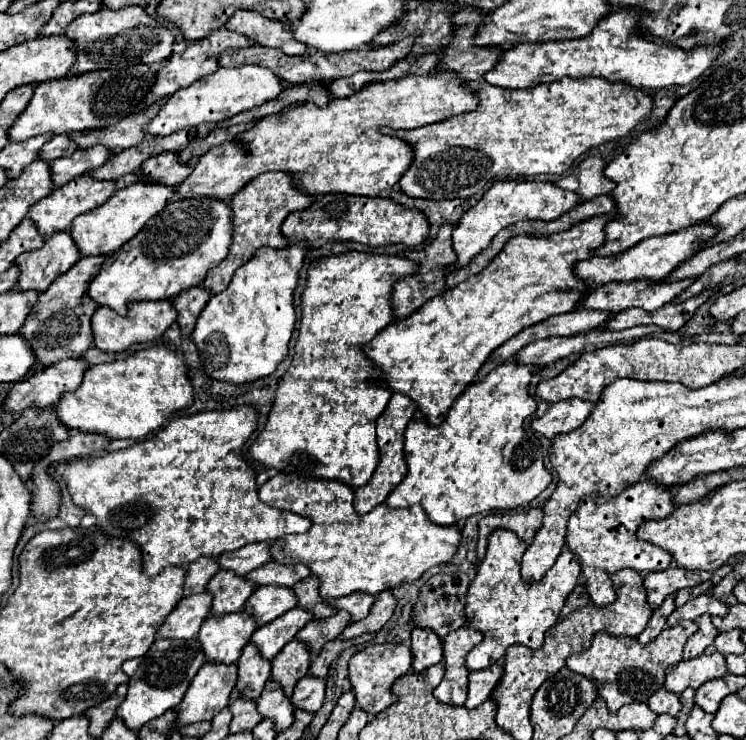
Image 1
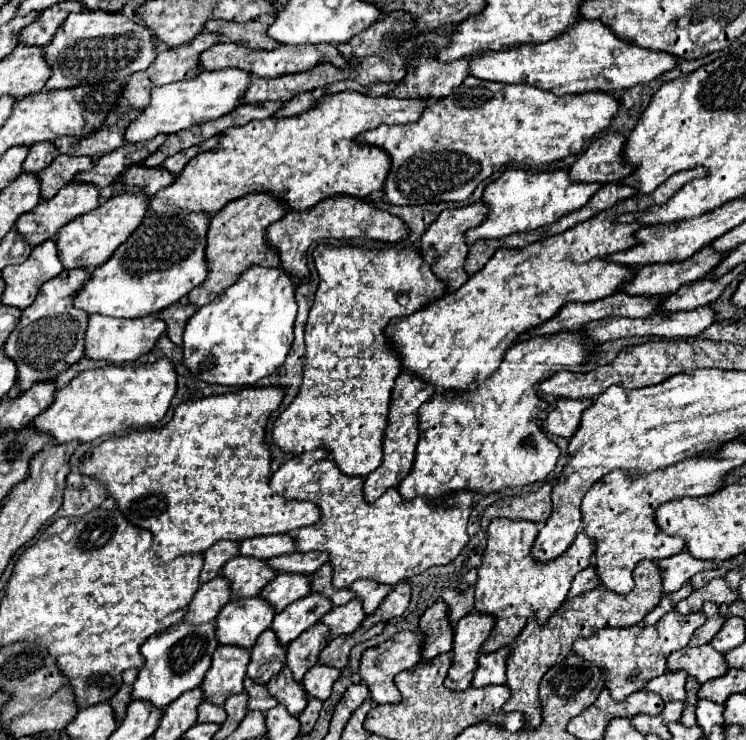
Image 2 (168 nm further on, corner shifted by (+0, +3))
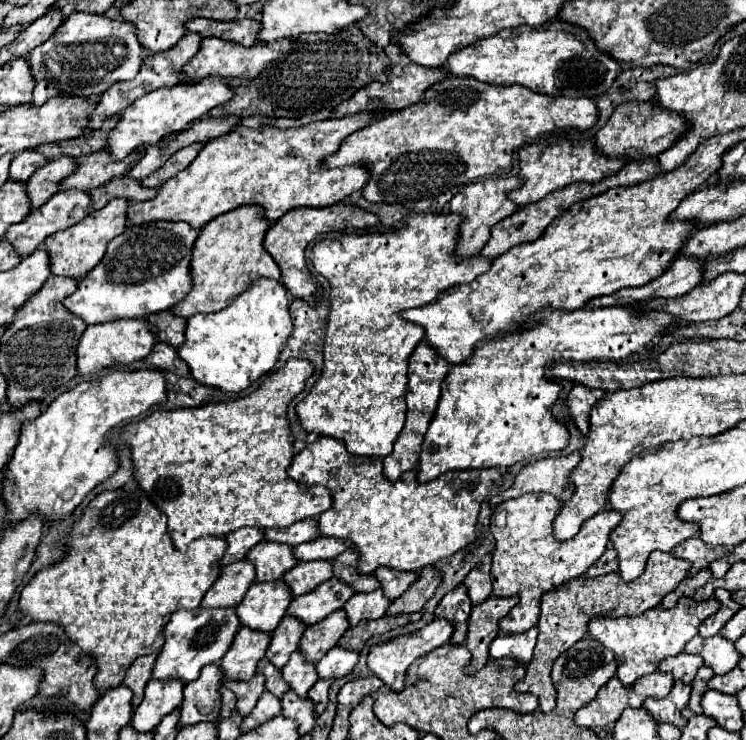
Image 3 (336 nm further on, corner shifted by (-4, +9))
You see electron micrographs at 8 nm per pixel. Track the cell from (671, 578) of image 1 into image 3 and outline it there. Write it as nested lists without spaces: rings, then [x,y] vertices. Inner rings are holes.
[[[690,538],[684,544],[678,544],[672,552],[676,558],[688,560],[692,568],[688,570],[688,576],[694,576],[700,568],[706,568],[710,562],[728,556],[728,548],[708,548],[700,538]]]

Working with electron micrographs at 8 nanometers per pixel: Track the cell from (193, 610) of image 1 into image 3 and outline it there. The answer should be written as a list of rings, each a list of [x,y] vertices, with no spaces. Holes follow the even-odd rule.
[[[240,560],[222,568],[218,580],[202,598],[202,608],[234,608],[254,582],[254,568],[248,560]]]

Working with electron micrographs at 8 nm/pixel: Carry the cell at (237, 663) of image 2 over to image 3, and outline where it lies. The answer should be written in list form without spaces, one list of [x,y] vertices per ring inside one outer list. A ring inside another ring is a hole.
[[[240,628],[232,646],[220,660],[222,678],[224,680],[250,680],[268,644],[270,644],[270,634],[252,632],[250,628]]]

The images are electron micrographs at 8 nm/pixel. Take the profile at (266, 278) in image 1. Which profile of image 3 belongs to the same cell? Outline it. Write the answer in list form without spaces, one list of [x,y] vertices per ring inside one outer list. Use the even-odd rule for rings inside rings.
[[[272,278],[254,280],[224,310],[212,312],[212,314],[196,314],[196,316],[188,318],[186,342],[182,344],[182,348],[178,348],[178,356],[190,366],[194,380],[198,380],[206,386],[222,388],[224,392],[240,392],[240,390],[248,388],[254,380],[258,380],[262,374],[270,372],[274,368],[274,364],[278,362],[278,358],[294,330],[288,308],[290,308],[290,294],[282,282],[272,280]]]

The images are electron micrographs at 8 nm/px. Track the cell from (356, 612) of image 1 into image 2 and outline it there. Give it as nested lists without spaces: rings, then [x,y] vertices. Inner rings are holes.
[[[360,580],[360,582],[354,582],[350,586],[350,590],[354,590],[356,596],[364,602],[366,614],[372,614],[380,606],[380,602],[388,596],[392,586],[380,586],[378,582],[364,582],[364,580]]]

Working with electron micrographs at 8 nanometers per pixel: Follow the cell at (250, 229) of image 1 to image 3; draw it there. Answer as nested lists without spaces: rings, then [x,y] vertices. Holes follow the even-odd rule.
[[[244,204],[236,210],[216,216],[202,230],[192,252],[192,290],[180,304],[172,308],[174,314],[190,318],[198,312],[216,312],[226,308],[234,296],[240,294],[252,280],[268,276],[280,280],[280,268],[274,258],[264,250],[262,240],[270,222],[264,218],[264,208]]]

